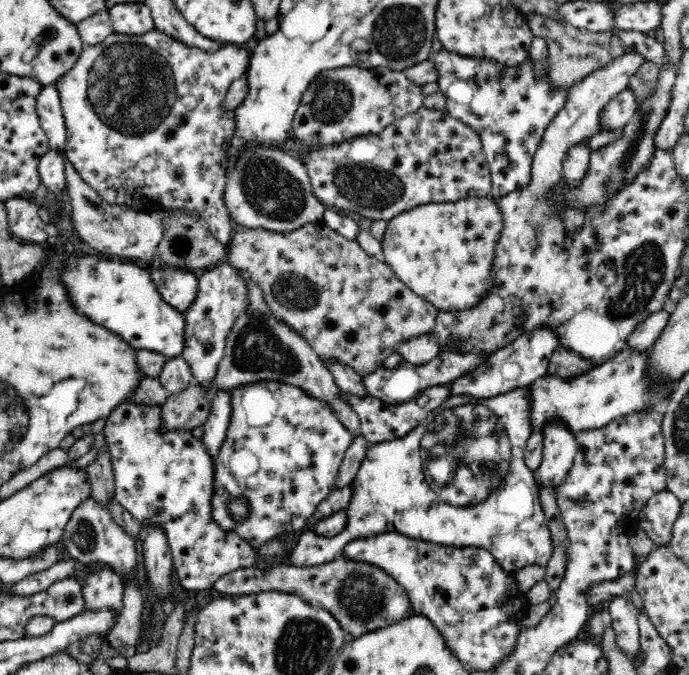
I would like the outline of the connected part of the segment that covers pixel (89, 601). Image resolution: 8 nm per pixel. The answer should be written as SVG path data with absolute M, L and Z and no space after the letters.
M109 566L87 567L87 572L78 576L83 598L84 612L111 610L120 616L124 610L123 584L121 578Z

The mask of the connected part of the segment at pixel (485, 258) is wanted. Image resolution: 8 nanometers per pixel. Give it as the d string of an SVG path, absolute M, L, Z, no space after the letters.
M492 196L468 197L456 202L436 204L434 201L401 212L387 221L382 238L383 260L394 275L422 299L439 310L460 312L476 306L488 286L492 286L492 264L495 242L500 238L502 217Z

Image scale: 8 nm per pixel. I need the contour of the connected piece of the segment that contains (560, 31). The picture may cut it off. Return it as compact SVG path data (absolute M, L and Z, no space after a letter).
M538 13L524 14L524 17L533 36L544 40L547 44L547 81L558 90L568 90L587 74L608 66L613 58L625 53L615 35L615 30L606 33L594 33L574 28L565 23L560 23L552 17L542 16Z

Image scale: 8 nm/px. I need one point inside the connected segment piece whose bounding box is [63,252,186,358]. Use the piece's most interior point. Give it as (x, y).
(122, 297)

